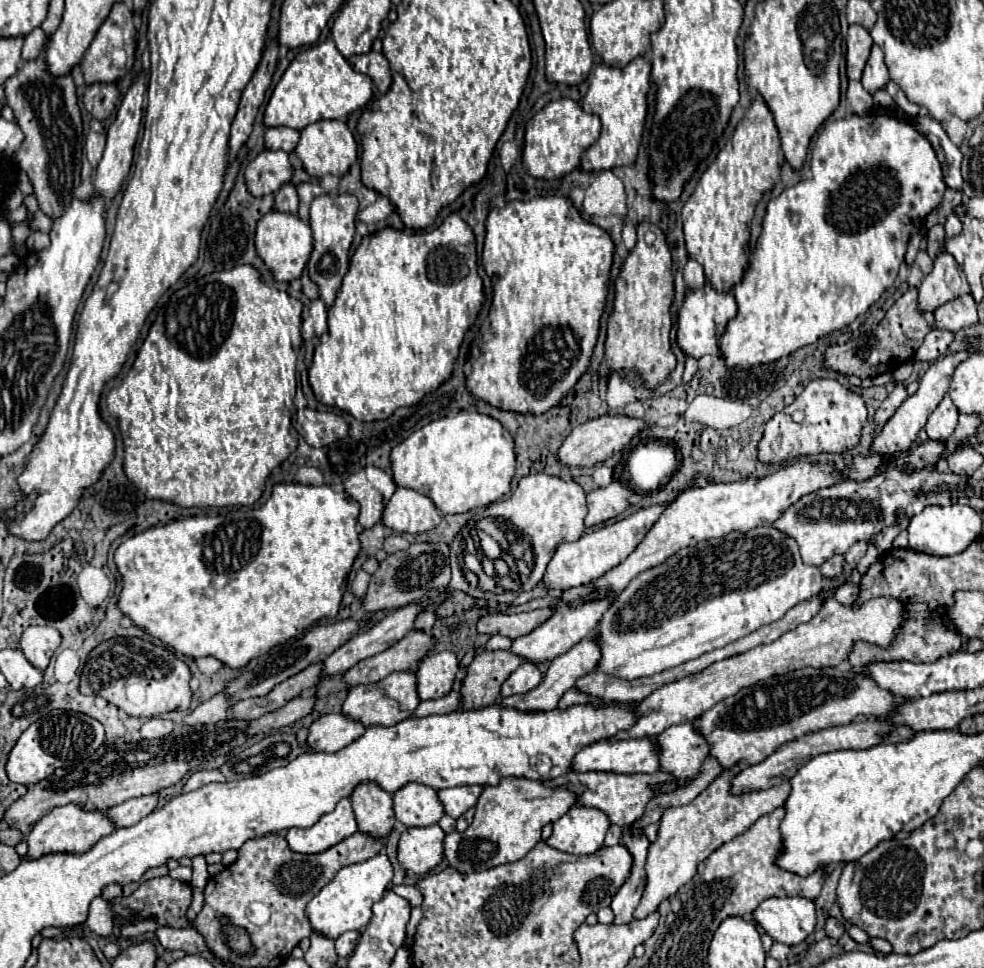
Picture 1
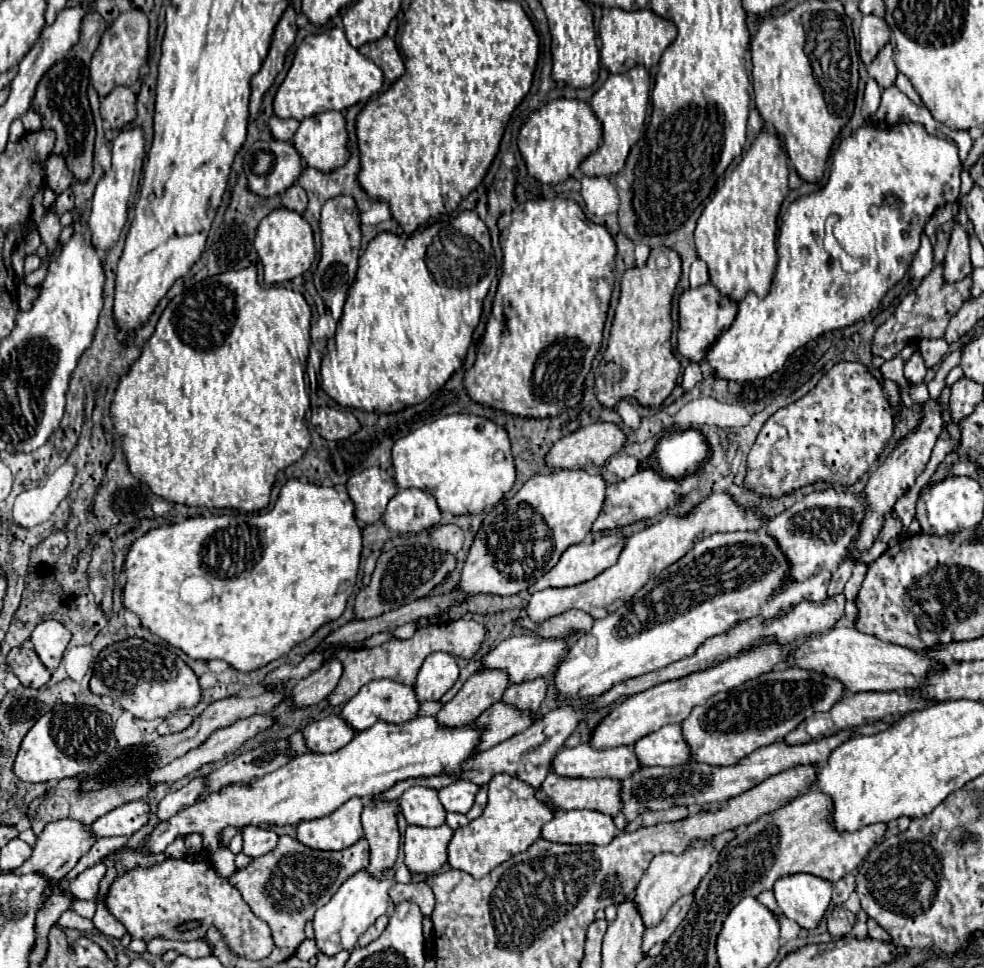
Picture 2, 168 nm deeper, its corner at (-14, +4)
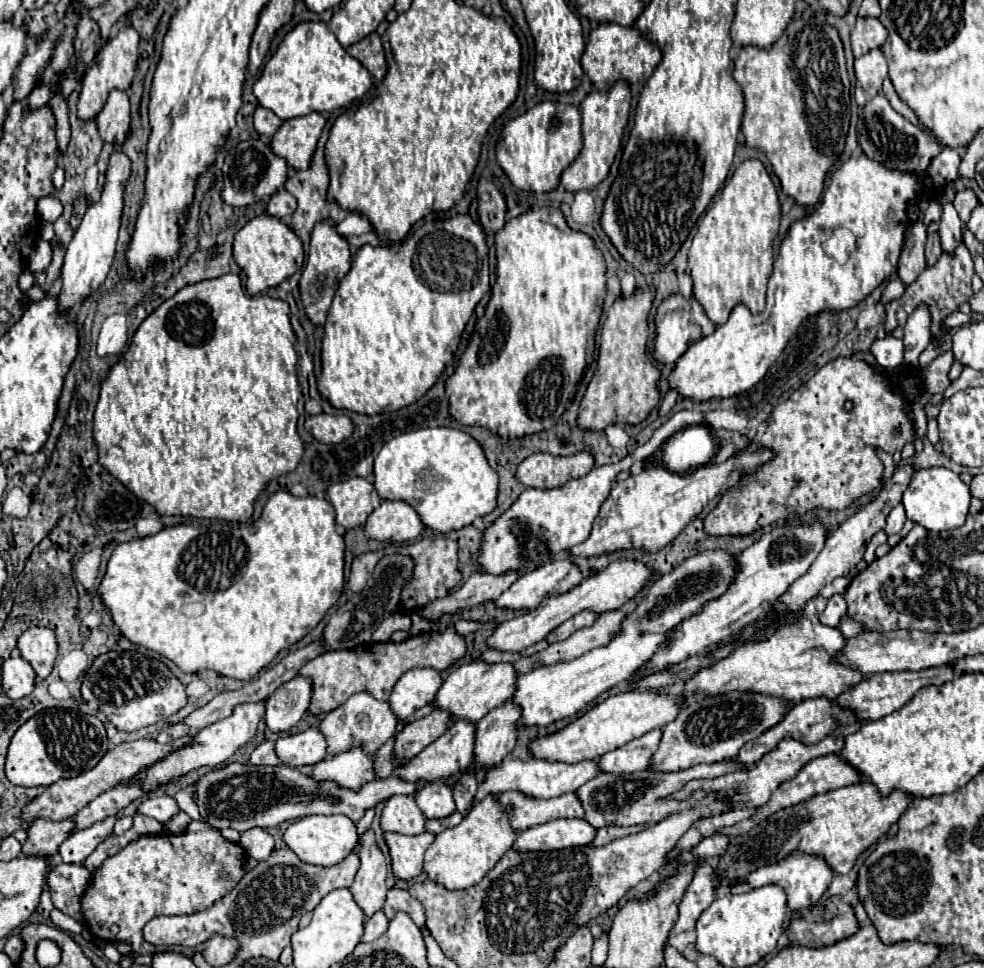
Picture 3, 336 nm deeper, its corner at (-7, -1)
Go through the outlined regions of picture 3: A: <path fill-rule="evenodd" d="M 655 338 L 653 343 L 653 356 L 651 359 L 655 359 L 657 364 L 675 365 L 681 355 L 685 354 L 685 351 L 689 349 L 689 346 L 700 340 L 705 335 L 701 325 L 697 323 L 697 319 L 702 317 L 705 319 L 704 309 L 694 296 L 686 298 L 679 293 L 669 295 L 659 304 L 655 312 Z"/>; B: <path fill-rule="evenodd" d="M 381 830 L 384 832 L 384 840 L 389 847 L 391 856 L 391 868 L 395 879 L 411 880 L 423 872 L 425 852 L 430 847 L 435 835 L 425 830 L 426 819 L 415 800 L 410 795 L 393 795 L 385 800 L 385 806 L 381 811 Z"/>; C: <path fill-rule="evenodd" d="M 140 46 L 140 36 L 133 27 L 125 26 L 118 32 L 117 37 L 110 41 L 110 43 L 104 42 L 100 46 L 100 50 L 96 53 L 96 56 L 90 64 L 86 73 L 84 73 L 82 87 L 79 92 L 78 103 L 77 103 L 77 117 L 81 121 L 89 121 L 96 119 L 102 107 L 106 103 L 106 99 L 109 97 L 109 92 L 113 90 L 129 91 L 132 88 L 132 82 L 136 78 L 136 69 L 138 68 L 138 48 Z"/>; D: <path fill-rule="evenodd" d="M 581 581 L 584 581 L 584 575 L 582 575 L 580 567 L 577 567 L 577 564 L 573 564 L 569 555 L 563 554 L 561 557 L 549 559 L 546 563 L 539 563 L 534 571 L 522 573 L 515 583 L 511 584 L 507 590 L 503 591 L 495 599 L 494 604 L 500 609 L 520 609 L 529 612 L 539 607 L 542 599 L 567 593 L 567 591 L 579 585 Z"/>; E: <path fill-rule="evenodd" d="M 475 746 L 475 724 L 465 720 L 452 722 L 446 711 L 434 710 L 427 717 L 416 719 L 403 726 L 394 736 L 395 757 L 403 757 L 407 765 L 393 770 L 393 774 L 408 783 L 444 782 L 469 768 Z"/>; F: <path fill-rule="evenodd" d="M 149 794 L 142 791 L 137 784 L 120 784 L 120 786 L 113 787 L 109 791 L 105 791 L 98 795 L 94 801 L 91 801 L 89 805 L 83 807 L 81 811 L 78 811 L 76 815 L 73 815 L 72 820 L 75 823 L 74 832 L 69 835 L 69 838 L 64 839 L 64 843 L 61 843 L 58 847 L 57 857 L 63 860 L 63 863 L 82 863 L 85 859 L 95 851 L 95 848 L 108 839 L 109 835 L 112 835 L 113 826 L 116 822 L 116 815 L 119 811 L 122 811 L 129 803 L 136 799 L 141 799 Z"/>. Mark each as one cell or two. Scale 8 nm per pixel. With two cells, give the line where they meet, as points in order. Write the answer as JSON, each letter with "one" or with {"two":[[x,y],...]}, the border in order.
{"A":"one","B":{"two":[[384,832],[392,831],[411,835],[425,832]]},"C":"one","D":"one","E":{"two":[[452,722],[439,736],[407,761]]},"F":{"two":[[115,816],[107,816],[99,822],[94,822],[90,826],[74,832]]}}

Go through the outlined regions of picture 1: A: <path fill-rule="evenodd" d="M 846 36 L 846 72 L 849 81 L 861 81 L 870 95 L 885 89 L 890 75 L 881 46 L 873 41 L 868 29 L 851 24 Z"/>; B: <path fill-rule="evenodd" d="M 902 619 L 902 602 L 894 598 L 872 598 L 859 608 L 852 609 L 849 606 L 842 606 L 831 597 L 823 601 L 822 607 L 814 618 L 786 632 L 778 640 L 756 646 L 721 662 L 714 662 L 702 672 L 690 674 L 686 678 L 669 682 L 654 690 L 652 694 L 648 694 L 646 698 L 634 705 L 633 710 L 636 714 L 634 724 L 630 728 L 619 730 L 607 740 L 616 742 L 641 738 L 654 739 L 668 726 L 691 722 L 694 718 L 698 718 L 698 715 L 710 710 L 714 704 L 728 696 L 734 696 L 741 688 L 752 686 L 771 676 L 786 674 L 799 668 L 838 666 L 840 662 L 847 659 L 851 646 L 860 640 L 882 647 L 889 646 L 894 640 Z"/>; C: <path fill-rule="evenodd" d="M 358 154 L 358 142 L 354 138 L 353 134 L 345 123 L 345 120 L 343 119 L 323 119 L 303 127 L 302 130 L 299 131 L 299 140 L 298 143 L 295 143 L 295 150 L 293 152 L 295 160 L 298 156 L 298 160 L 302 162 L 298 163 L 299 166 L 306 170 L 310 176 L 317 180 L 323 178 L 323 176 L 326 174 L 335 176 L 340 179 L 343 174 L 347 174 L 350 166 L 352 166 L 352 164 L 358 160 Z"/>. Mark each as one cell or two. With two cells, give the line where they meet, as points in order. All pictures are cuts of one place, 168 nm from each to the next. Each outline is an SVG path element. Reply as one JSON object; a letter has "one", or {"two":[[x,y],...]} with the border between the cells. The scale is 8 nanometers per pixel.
{"A":{"two":[[874,44],[871,46],[863,67],[861,80]]},"B":"one","C":"one"}

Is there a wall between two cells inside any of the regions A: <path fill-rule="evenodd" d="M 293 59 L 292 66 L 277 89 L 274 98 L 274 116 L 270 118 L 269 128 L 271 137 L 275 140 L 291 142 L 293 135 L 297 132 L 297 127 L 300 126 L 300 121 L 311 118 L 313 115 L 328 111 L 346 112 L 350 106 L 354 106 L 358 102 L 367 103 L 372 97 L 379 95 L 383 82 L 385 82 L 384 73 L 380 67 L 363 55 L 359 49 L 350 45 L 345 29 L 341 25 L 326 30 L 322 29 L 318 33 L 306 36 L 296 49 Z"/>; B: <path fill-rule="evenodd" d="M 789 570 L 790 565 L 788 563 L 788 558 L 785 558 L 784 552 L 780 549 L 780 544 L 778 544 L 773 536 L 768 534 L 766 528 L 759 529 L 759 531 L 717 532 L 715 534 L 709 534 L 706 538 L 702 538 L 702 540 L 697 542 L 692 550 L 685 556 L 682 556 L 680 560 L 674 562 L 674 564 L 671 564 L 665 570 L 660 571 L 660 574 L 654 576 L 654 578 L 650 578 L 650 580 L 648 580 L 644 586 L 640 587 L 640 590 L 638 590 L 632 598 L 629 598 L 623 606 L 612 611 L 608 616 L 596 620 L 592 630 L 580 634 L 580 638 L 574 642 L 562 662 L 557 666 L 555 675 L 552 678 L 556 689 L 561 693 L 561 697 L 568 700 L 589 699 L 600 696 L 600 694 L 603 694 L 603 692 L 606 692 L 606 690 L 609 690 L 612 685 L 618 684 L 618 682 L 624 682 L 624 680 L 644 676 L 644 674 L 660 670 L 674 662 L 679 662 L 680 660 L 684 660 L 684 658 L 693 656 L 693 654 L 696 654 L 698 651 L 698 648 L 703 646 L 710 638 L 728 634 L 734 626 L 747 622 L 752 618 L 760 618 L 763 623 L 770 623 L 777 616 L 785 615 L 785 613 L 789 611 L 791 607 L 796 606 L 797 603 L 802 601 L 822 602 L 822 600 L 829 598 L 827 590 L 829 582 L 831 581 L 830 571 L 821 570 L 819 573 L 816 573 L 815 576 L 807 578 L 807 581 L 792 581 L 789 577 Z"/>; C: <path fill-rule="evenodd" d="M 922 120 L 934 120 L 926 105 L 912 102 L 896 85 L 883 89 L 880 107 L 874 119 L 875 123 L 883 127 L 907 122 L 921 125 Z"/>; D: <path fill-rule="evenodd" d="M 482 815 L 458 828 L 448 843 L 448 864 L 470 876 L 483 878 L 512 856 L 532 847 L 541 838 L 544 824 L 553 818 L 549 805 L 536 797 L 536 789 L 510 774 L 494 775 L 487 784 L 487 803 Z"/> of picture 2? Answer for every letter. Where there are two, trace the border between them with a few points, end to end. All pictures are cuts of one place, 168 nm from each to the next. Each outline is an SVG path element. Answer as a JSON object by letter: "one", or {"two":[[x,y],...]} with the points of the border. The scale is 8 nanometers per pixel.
{"A":{"two":[[274,115],[282,118],[291,117],[299,122]]},"B":"one","C":"one","D":"one"}

